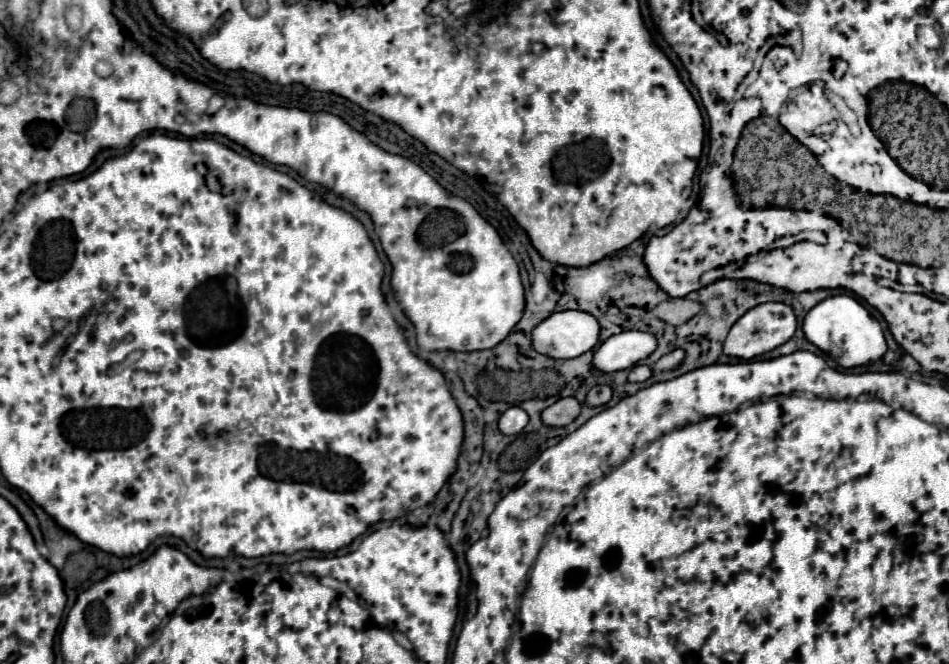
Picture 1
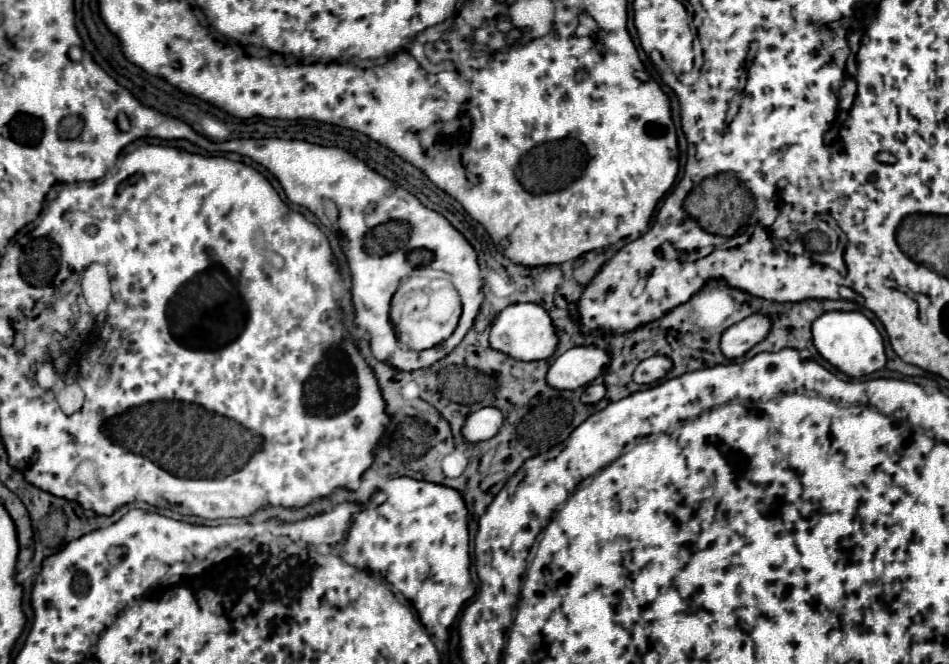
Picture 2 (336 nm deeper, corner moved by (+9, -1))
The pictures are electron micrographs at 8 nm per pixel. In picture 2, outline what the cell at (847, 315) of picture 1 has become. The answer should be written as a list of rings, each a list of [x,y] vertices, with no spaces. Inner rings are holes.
[[[824,312],[812,322],[812,338],[818,354],[846,376],[860,378],[886,364],[884,340],[862,312]]]

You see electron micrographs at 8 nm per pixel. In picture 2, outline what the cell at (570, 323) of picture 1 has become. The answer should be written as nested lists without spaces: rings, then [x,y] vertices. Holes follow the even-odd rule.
[[[530,302],[512,304],[504,308],[496,316],[490,332],[490,346],[516,360],[548,360],[556,352],[558,342],[560,342],[560,336],[548,312],[544,312],[540,304],[530,304]]]

